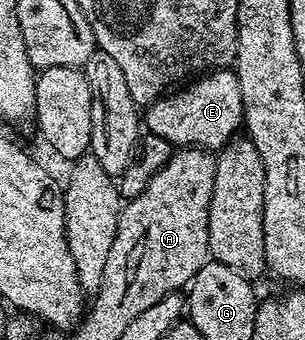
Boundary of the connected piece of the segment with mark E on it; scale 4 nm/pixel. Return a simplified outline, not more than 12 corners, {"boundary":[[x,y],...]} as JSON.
{"boundary":[[232,68],[153,102],[144,128],[175,147],[224,149],[245,115]]}

